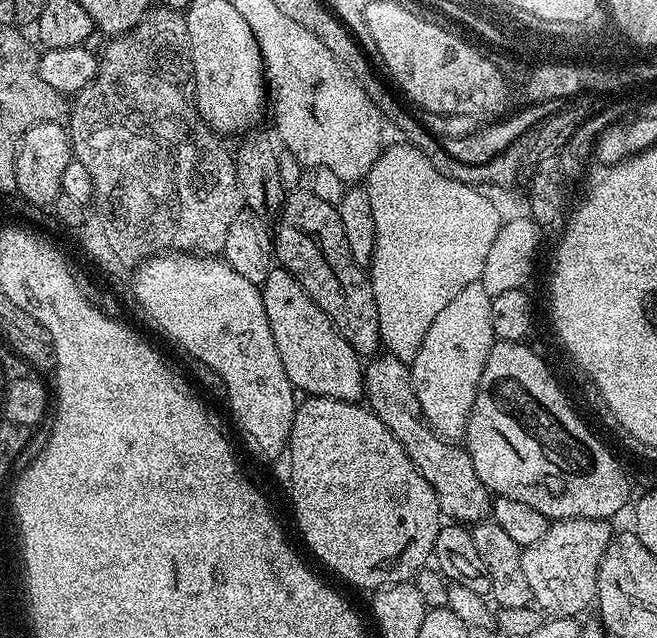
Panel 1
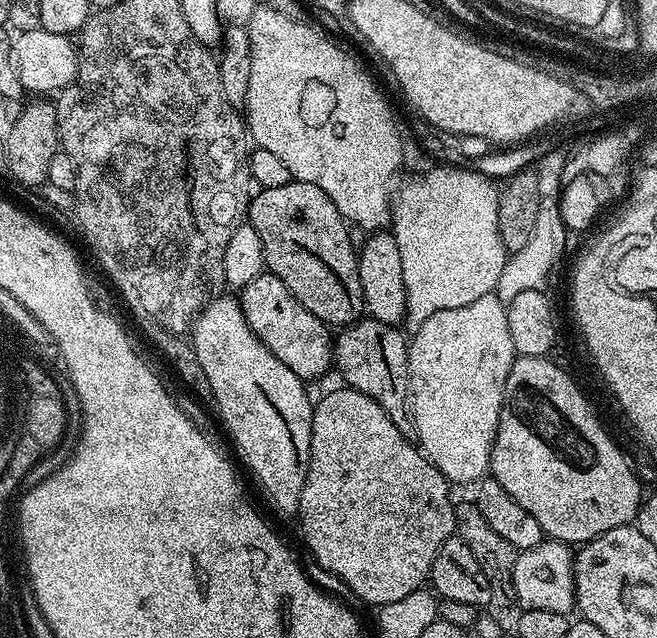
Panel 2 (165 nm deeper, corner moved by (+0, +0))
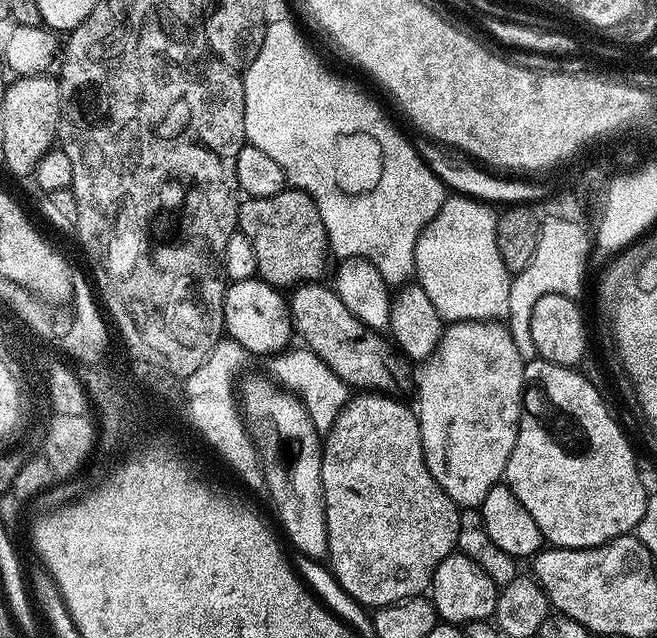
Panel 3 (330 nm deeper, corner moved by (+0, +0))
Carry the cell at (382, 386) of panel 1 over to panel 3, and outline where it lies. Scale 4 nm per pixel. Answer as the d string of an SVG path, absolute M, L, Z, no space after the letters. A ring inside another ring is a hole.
M309 282L301 284L291 293L290 307L292 310L292 322L294 332L300 336L309 352L313 352L338 378L342 378L345 385L356 387L356 390L371 390L376 394L404 398L413 391L414 372L409 361L394 347L393 341L383 331L376 331L362 323L342 304L342 299L331 287L327 288L324 282Z

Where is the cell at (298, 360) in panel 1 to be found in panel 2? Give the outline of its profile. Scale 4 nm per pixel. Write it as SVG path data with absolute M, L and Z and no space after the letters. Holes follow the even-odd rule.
M265 270L261 272L254 282L250 282L239 293L240 309L254 334L278 358L278 362L286 362L294 374L298 374L301 380L311 382L319 376L324 376L334 364L334 340L328 332L329 325L323 324L286 286L280 279Z

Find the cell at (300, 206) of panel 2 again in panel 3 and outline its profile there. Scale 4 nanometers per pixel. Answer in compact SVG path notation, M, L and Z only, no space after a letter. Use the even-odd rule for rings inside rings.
M285 187L284 191L274 194L272 197L244 198L240 202L239 231L254 246L254 258L256 259L256 271L259 279L264 280L273 288L292 290L301 284L320 282L325 279L324 271L330 261L330 249L328 247L328 235L324 229L322 218L318 214L318 206L301 188Z

